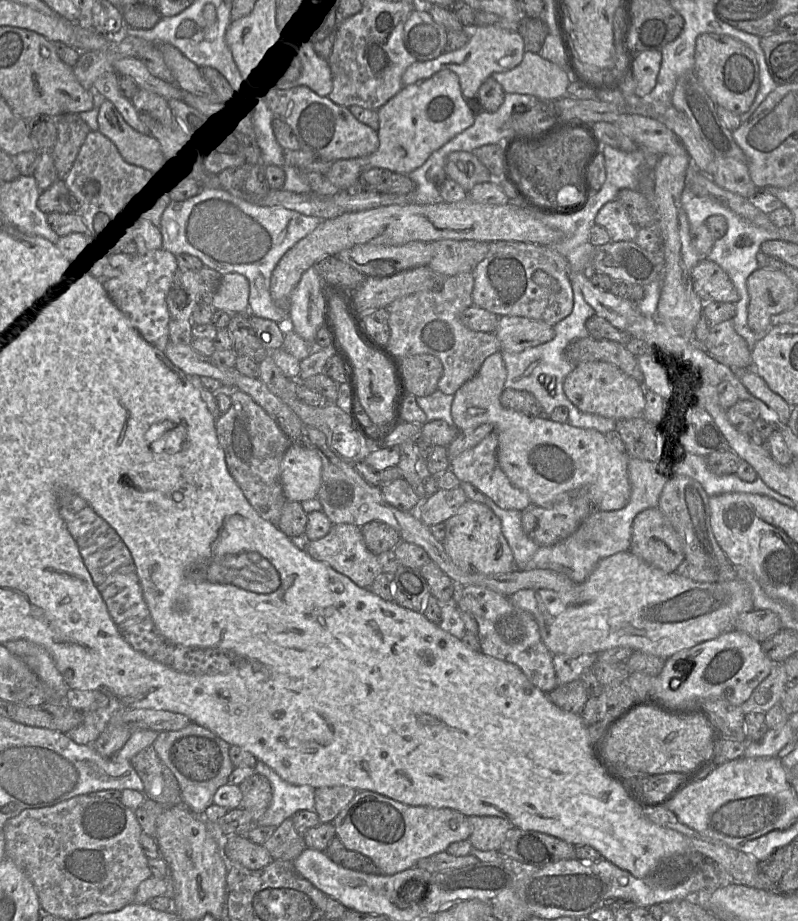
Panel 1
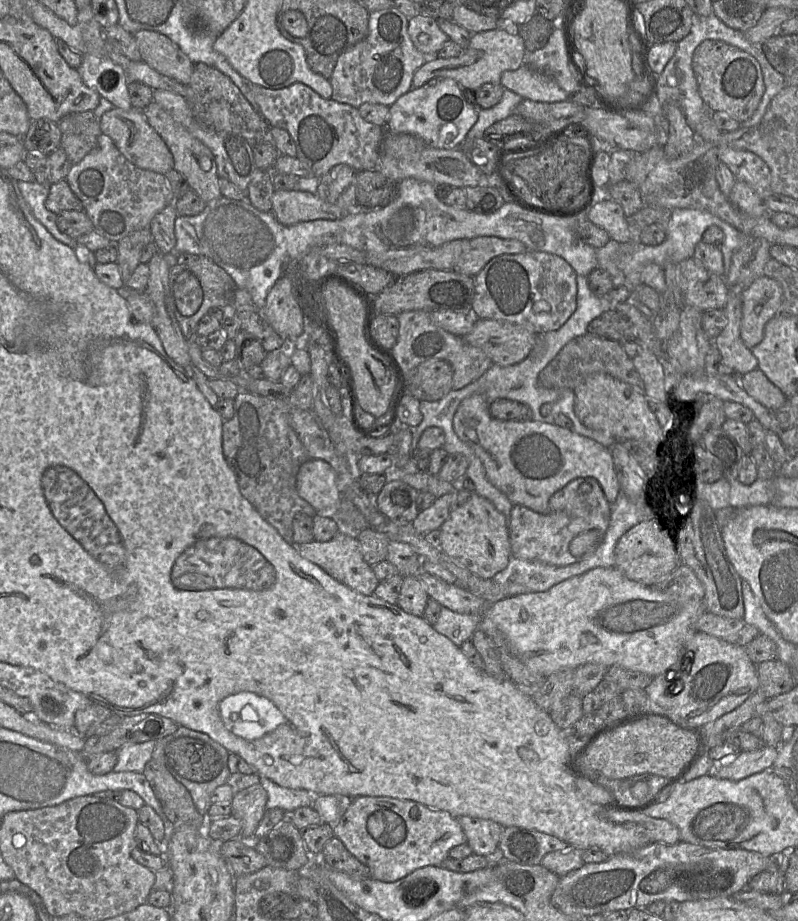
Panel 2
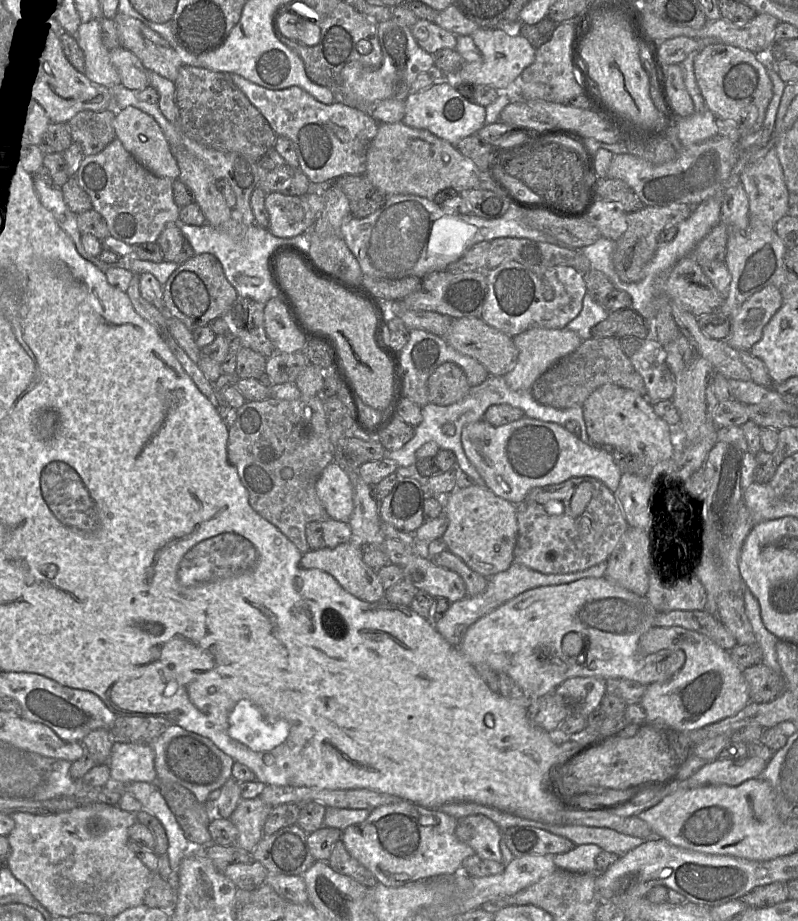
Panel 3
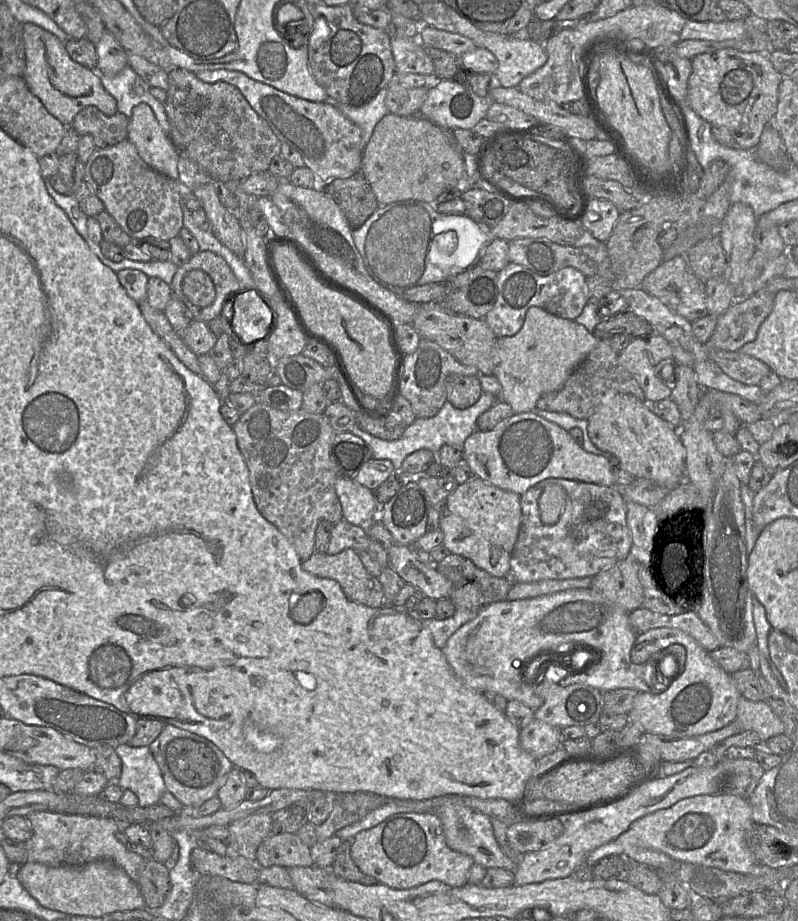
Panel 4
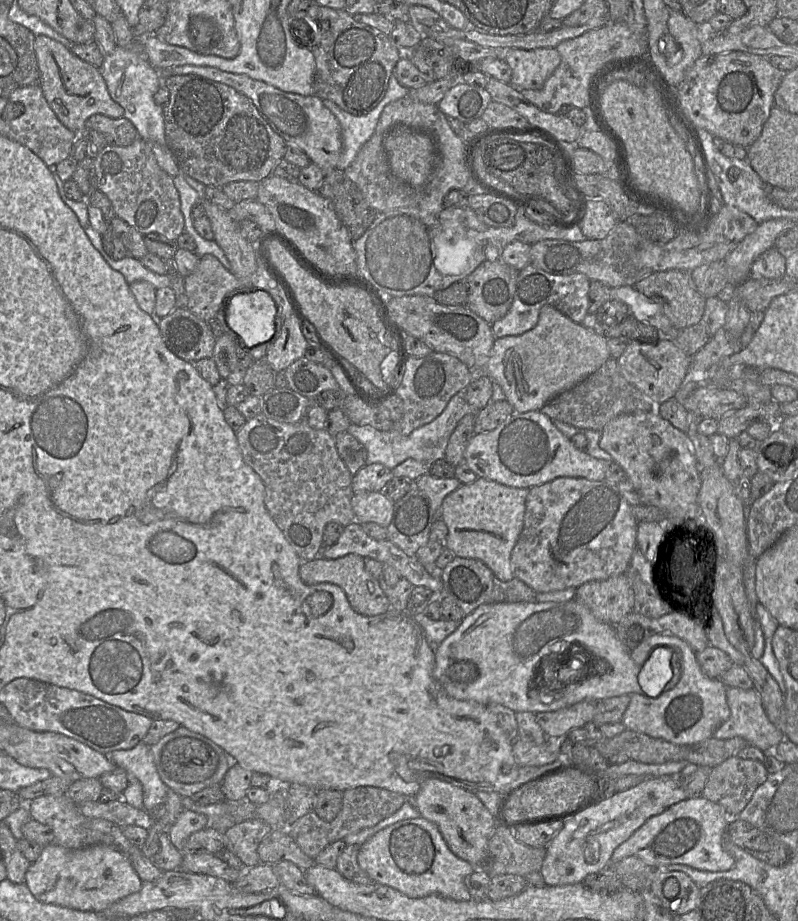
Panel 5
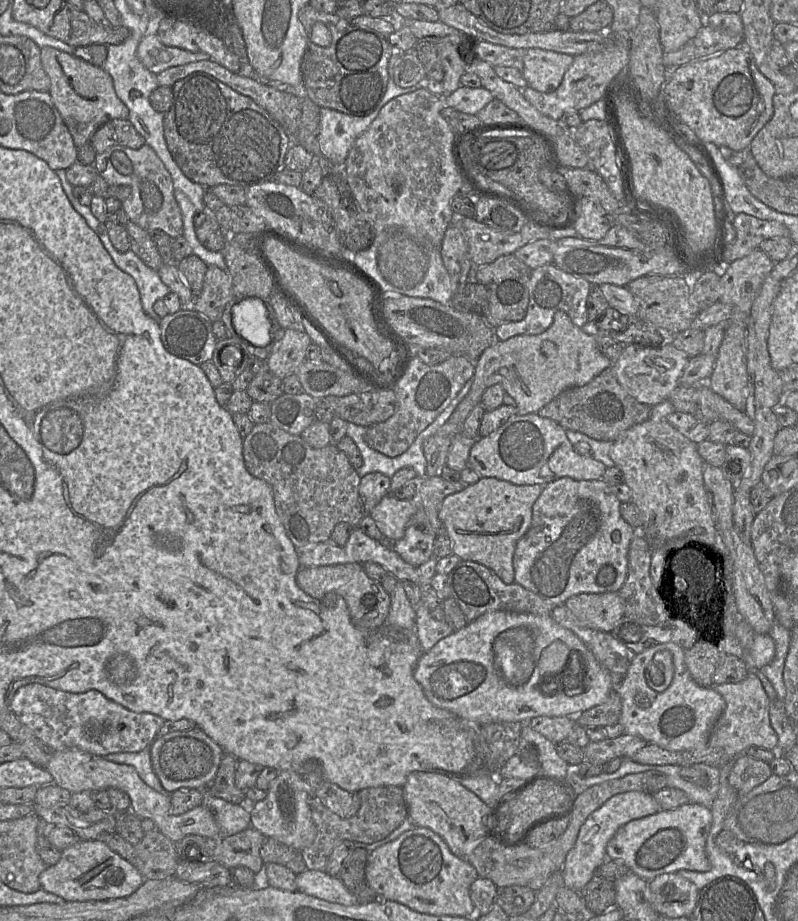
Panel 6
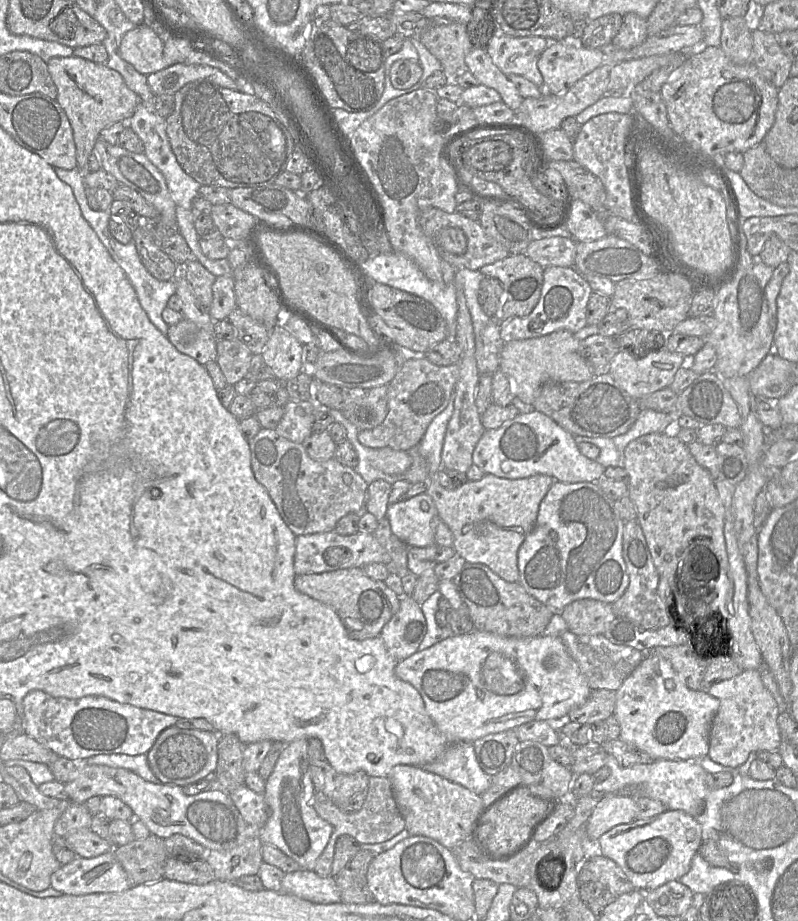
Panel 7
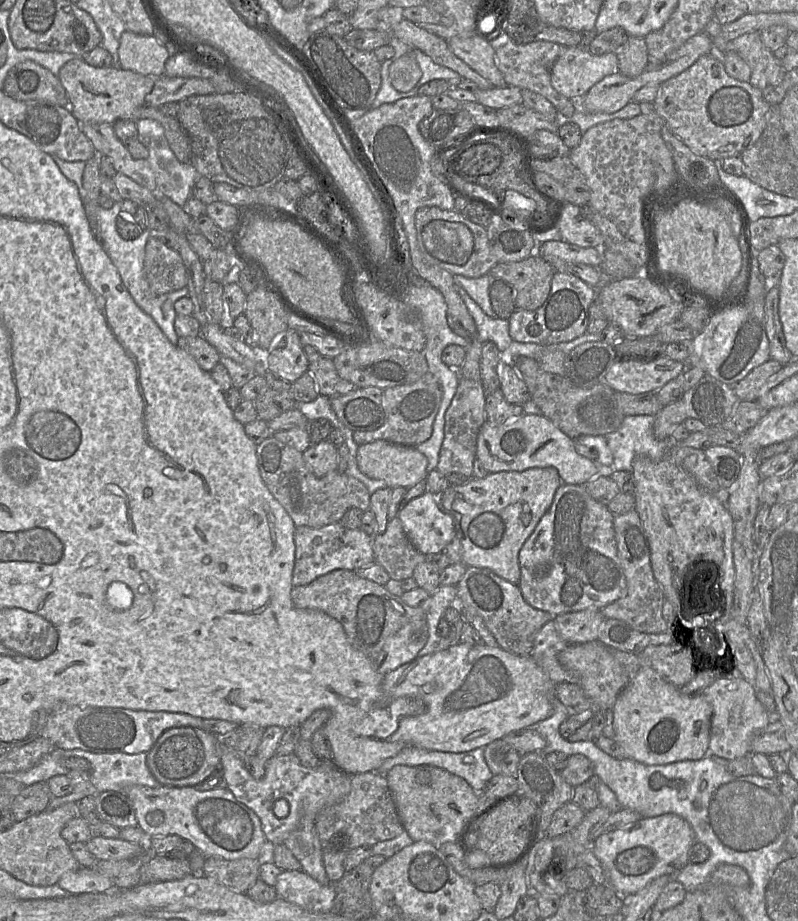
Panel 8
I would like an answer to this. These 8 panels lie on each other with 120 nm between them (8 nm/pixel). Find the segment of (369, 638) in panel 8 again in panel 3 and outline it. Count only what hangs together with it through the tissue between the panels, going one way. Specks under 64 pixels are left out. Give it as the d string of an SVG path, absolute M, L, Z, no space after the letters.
M356 540L339 544L334 548L310 549L302 554L300 565L306 569L320 569L332 575L349 593L366 602L384 600L385 589L376 571L370 568L362 558L362 546Z

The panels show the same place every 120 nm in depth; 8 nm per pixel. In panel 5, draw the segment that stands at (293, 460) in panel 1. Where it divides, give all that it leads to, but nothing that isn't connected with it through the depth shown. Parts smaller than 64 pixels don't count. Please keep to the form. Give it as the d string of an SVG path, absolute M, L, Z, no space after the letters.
M380 492L354 493L351 499L355 522L373 522L387 528L393 519L394 501Z

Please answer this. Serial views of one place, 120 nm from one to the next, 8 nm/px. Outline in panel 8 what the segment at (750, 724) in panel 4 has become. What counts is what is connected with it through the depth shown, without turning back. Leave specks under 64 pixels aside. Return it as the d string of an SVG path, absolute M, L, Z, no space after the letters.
M735 673L714 681L702 694L712 706L709 750L712 754L734 760L751 754L751 740L756 732L765 728L772 720L772 715L758 700L755 688L743 677Z

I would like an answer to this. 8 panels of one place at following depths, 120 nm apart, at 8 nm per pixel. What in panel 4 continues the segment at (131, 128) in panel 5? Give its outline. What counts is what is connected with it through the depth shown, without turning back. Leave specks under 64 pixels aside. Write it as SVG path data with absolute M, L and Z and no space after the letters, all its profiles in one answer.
M94 106L82 109L70 127L78 135L91 135L96 149L105 149L127 139L129 118L117 112L112 116L103 114Z

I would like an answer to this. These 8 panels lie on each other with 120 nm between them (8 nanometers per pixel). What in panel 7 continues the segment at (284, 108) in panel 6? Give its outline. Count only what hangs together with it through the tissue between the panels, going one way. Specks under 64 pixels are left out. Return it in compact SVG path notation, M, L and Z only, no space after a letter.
M177 63L147 76L148 86L154 96L174 95L183 86L194 81L208 81L223 88L239 89L237 82L221 70L202 64Z

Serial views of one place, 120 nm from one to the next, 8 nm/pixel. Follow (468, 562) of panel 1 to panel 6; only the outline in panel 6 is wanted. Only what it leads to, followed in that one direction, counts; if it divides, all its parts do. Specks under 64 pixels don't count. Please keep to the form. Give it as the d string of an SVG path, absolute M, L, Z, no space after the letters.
M481 477L476 483L446 496L439 510L439 518L451 539L452 552L461 560L486 566L506 584L515 582L515 548L531 526L533 505L544 486L515 485L494 477Z

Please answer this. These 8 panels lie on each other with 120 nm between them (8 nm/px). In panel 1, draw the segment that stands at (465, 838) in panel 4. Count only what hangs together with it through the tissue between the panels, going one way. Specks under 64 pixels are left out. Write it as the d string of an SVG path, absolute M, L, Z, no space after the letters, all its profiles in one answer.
M471 816L471 835L468 838L473 848L481 851L499 850L514 826L498 816Z

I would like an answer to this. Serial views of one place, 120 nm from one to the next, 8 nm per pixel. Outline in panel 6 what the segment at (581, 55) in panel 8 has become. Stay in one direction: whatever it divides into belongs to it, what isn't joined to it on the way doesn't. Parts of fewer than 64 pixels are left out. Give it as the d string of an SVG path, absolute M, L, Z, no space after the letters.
M526 50L521 73L529 87L543 92L554 92L573 62L573 56L551 50Z

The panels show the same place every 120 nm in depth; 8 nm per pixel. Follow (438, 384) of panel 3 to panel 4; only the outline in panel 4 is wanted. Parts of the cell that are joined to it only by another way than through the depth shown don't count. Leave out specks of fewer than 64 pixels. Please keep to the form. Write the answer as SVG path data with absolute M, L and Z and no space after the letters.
M452 374L445 382L446 397L458 409L466 409L474 405L483 390L478 376Z

